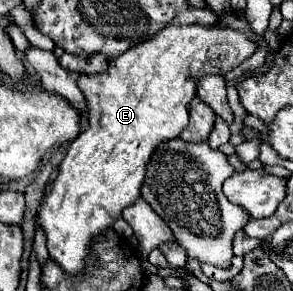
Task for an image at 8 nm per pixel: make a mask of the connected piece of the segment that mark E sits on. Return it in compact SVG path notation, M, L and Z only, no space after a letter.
M183 25L165 27L155 37L131 47L121 57L109 61L109 69L99 75L81 75L79 89L87 99L87 127L69 145L65 159L59 165L57 179L53 181L51 193L47 193L41 209L39 223L47 235L47 249L63 271L77 275L85 269L83 261L89 253L89 245L95 237L105 233L121 211L141 197L141 183L145 167L161 141L179 137L187 127L187 107L195 97L195 81L205 75L225 75L255 53L257 45L235 29L205 27L205 25Z

